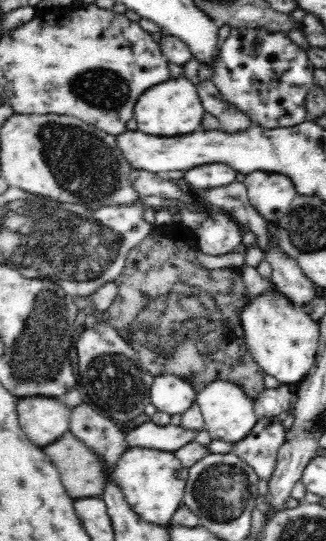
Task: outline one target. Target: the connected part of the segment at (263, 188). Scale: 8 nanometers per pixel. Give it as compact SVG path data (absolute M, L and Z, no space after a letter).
M254 171L245 175L247 197L250 204L272 224L288 210L297 190L291 178L284 174Z

